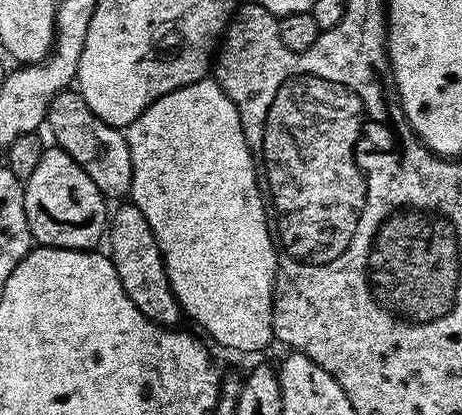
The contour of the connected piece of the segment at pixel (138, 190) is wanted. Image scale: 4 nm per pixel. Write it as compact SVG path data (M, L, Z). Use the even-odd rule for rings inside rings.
M206 78L159 98L123 133L133 163L131 202L151 222L182 313L225 348L263 351L273 340L277 245L269 233L268 219L263 218L261 187L255 182L253 155L237 119L237 107L221 91L216 79Z

